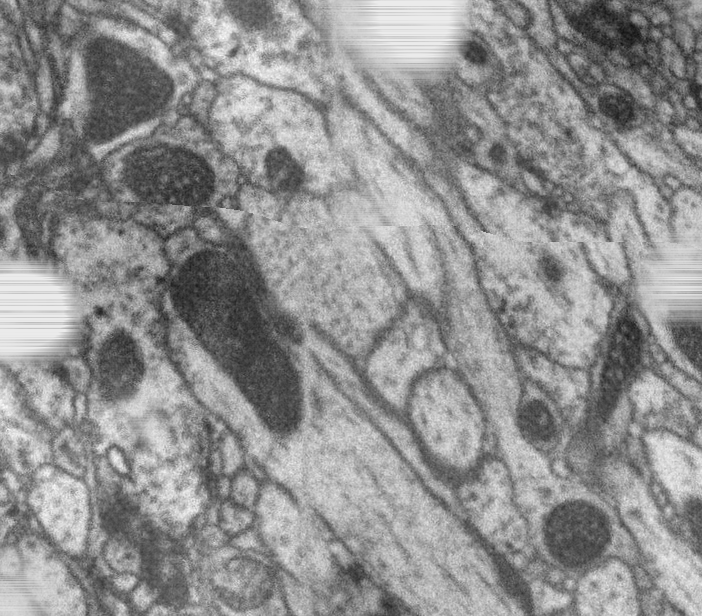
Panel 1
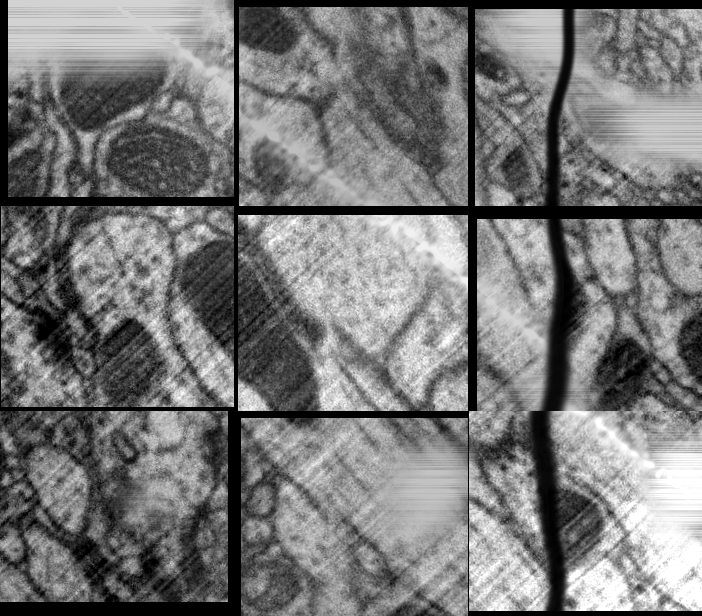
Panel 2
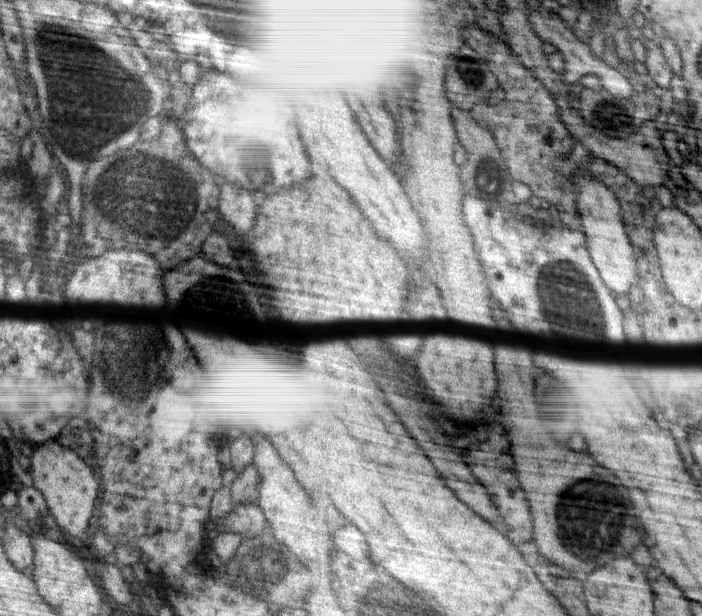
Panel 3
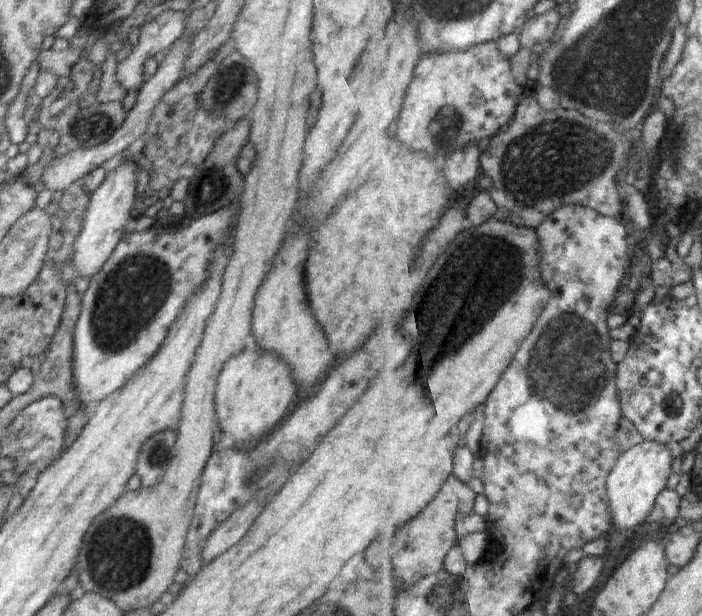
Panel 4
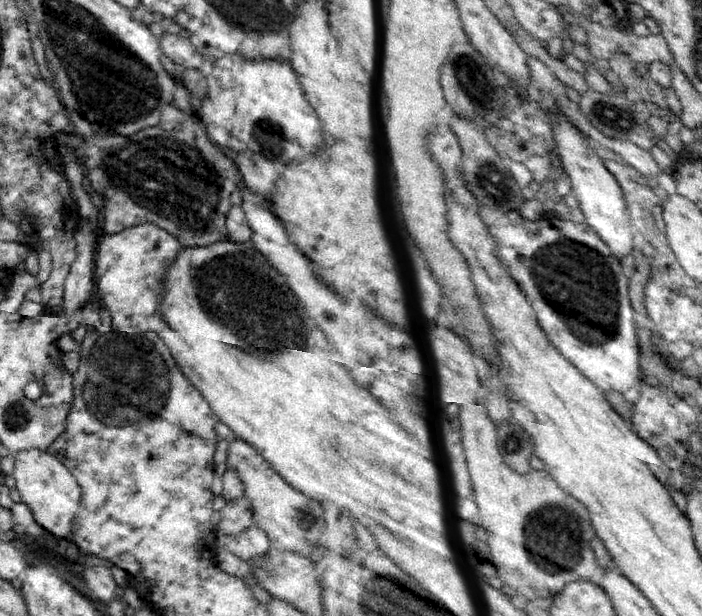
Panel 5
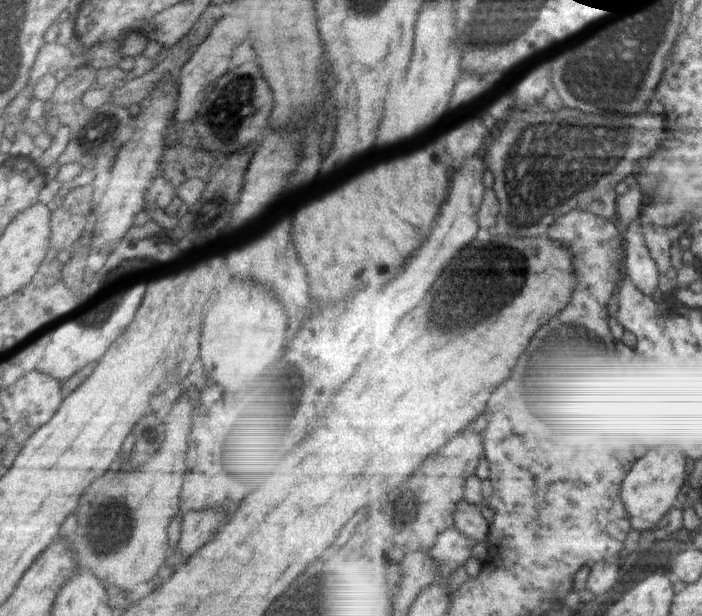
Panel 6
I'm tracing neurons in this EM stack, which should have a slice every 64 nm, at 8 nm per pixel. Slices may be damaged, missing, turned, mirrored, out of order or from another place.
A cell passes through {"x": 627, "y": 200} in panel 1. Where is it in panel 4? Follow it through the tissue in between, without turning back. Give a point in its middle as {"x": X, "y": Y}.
{"x": 109, "y": 209}

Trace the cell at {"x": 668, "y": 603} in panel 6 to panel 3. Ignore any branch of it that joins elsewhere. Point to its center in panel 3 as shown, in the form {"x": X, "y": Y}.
{"x": 59, "y": 579}

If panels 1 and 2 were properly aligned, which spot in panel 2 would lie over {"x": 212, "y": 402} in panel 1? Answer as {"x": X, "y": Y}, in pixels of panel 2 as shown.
{"x": 229, "y": 395}

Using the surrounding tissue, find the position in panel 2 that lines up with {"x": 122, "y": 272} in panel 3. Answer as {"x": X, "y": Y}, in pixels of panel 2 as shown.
{"x": 124, "y": 235}

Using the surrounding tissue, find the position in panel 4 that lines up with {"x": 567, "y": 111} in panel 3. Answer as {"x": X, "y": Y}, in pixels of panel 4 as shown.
{"x": 138, "y": 119}

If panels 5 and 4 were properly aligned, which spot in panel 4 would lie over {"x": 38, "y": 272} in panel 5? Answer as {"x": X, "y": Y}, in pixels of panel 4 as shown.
{"x": 681, "y": 254}

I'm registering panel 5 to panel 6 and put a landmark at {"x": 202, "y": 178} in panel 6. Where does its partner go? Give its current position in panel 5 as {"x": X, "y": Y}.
{"x": 507, "y": 158}

